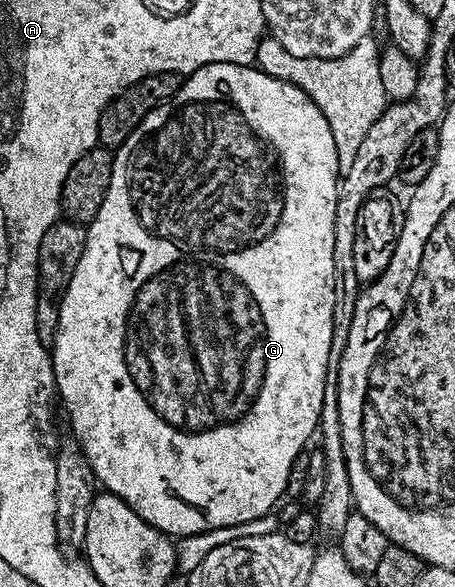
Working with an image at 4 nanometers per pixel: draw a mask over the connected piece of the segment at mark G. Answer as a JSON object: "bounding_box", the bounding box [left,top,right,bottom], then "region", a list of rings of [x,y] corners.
{"bounding_box":[50,63,341,537],"region":[[[210,63],[201,69],[191,72],[179,84],[179,92],[165,105],[153,109],[129,133],[127,140],[120,147],[114,148],[115,160],[111,170],[109,189],[105,193],[105,201],[101,201],[101,209],[97,217],[87,227],[85,249],[81,253],[81,261],[77,261],[77,269],[73,269],[73,277],[69,285],[63,288],[59,300],[59,328],[55,334],[55,342],[50,348],[51,364],[55,374],[55,389],[61,400],[61,407],[67,410],[71,418],[70,434],[78,439],[89,465],[93,469],[96,480],[103,483],[110,494],[121,497],[149,525],[153,525],[168,537],[203,534],[215,527],[237,526],[242,528],[262,515],[267,515],[275,507],[279,498],[284,498],[289,481],[289,469],[293,469],[293,461],[304,454],[307,442],[316,434],[320,415],[323,409],[323,398],[329,384],[327,366],[332,366],[331,342],[333,341],[333,221],[337,213],[339,200],[339,181],[341,172],[337,161],[337,145],[333,145],[333,133],[329,129],[329,121],[325,121],[325,113],[321,113],[318,105],[297,85],[288,79],[278,79],[269,73],[259,70],[258,66],[242,67],[236,63]]]}

